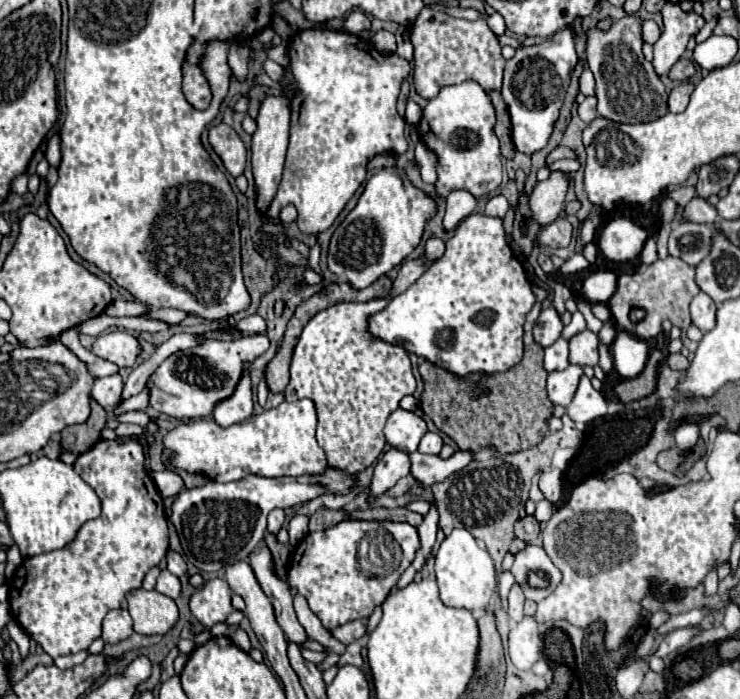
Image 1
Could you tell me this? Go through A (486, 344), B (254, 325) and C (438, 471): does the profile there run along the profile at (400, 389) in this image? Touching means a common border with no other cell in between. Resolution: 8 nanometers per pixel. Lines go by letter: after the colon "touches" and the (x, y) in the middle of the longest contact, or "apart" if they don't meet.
A: touches (386, 306)
B: apart
C: apart

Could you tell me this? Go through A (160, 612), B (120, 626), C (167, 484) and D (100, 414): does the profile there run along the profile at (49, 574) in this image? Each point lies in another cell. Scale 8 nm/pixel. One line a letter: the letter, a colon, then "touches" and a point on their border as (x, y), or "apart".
A: touches (127, 592)
B: touches (104, 617)
C: touches (155, 483)
D: touches (89, 448)

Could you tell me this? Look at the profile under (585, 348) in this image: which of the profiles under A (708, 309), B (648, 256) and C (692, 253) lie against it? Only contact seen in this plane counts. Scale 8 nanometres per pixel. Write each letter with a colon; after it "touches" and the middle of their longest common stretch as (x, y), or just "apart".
A: apart
B: apart
C: apart

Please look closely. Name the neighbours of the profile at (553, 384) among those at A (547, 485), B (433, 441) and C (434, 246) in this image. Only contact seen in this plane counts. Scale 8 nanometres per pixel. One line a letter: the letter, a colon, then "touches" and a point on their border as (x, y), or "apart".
A: apart
B: apart
C: apart

